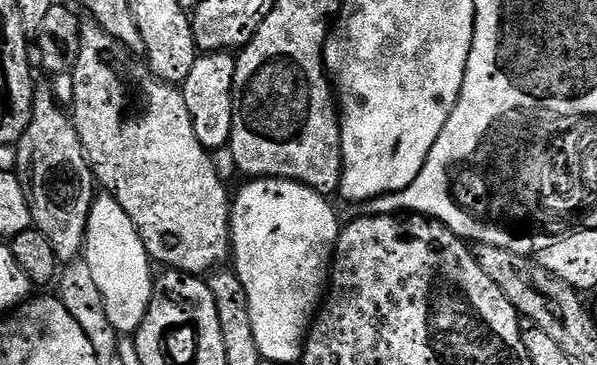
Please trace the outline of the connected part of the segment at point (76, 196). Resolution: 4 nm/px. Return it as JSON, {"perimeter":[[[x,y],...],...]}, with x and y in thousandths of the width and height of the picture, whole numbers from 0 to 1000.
{"perimeter":[[[59,241],[52,332],[27,411],[27,482],[44,526],[55,625],[77,647],[99,718],[117,715],[141,682],[144,603],[161,537],[161,488],[137,414],[122,329],[92,277],[82,241]]]}

